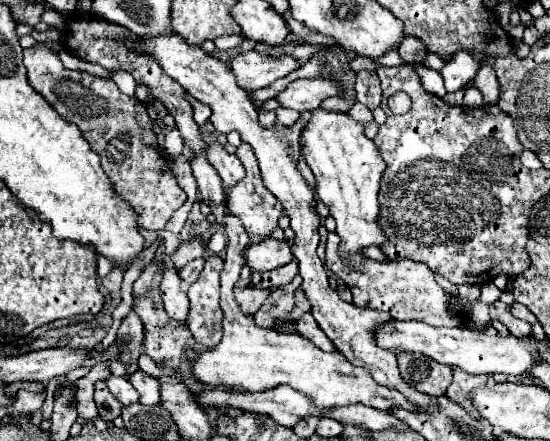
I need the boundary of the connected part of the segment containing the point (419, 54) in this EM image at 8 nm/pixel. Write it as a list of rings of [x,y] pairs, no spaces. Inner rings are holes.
[[[409,35],[405,39],[405,47],[399,51],[399,55],[407,61],[423,61],[427,57],[427,53],[429,53],[427,45],[419,37],[413,37],[413,35]]]

